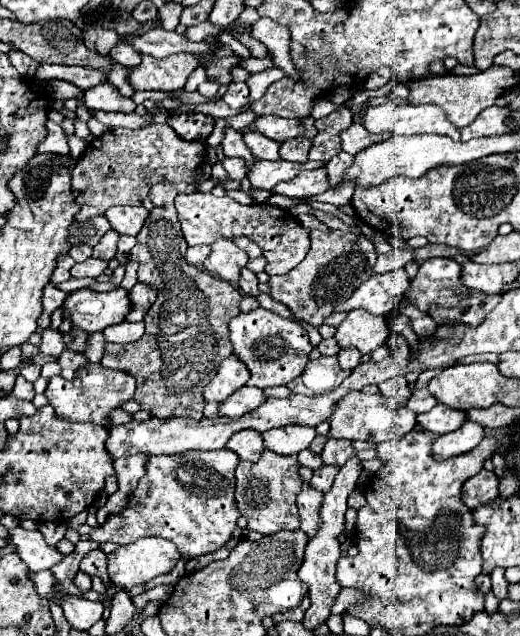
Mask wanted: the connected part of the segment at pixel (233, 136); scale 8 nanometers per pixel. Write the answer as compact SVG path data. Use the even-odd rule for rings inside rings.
M231 126L225 128L225 136L223 136L223 152L225 156L237 156L237 158L245 158L247 162L247 170L249 166L255 162L253 154L247 150L245 146L245 140L243 140L243 134Z

